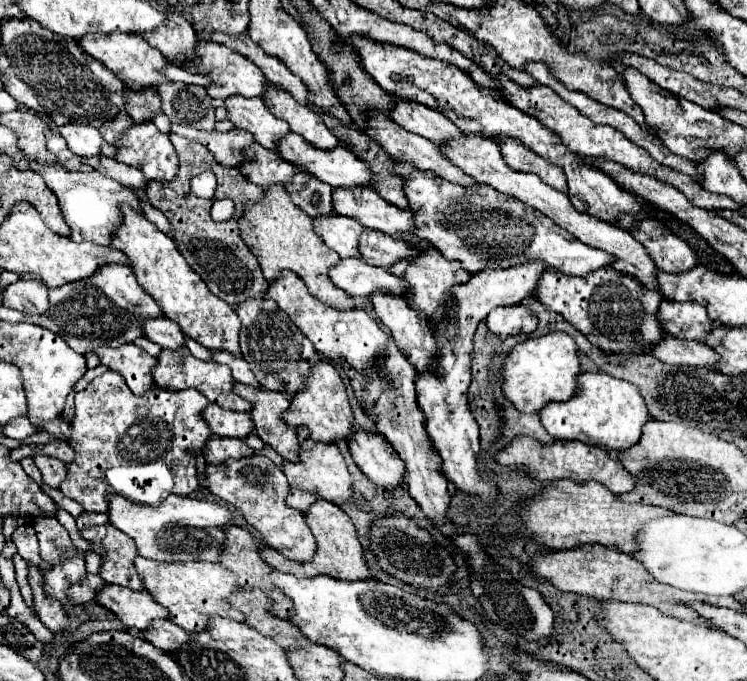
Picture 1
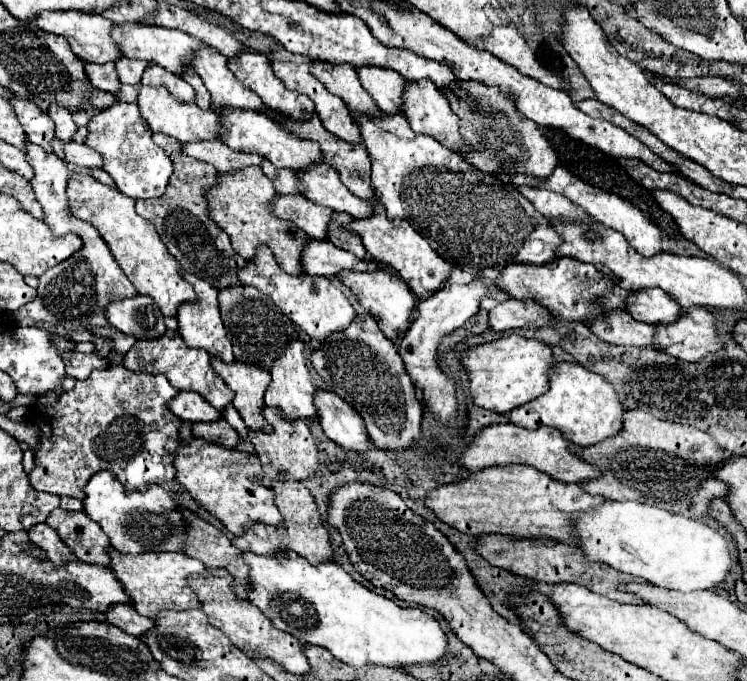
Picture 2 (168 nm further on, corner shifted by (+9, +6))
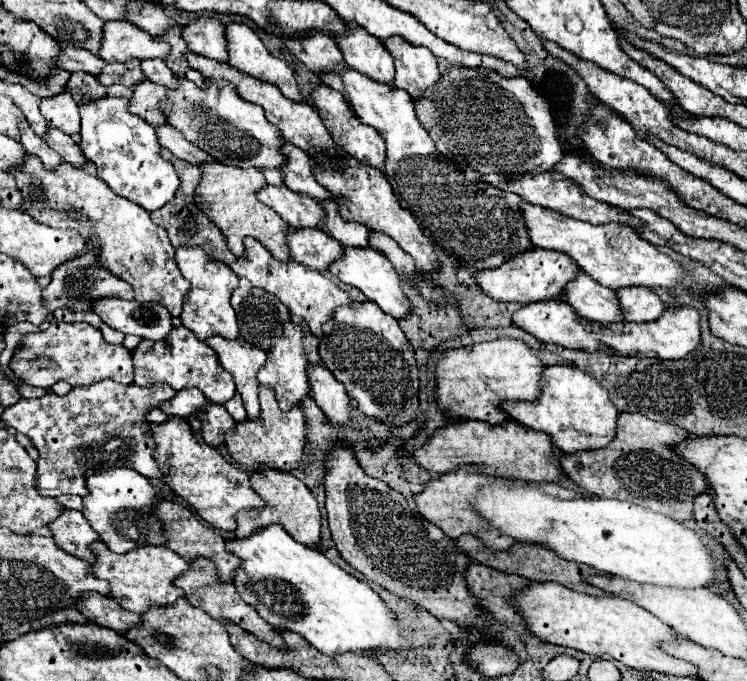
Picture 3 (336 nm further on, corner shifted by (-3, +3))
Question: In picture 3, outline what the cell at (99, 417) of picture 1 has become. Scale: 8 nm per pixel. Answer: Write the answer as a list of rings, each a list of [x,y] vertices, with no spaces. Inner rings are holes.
[[[98,381],[88,387],[74,387],[68,395],[58,397],[56,393],[46,393],[42,399],[20,399],[16,405],[4,409],[2,421],[8,427],[14,427],[18,433],[24,433],[34,447],[38,449],[38,469],[36,469],[36,487],[40,495],[58,497],[58,495],[80,495],[84,497],[84,471],[88,471],[86,461],[126,461],[126,467],[138,471],[144,477],[154,477],[154,441],[148,429],[148,421],[144,419],[146,411],[158,407],[162,401],[174,397],[172,391],[164,383],[156,383],[152,387],[138,385],[116,385],[114,381]]]

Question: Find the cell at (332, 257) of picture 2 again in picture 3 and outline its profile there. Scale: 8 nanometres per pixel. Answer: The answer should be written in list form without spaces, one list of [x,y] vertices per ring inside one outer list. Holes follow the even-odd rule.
[[[288,229],[286,243],[290,247],[292,261],[308,265],[308,269],[326,271],[330,263],[340,259],[342,245],[332,241],[328,233],[320,229]]]

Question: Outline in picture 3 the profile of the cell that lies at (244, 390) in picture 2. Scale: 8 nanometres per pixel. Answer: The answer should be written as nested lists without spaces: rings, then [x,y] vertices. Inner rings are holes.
[[[208,337],[204,343],[216,351],[220,365],[234,377],[236,391],[242,395],[248,415],[258,415],[260,405],[256,373],[260,371],[260,367],[264,367],[266,353],[260,347],[240,339]]]

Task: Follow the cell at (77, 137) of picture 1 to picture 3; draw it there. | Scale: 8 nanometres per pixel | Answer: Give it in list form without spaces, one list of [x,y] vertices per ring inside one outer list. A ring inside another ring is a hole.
[[[70,91],[42,99],[40,111],[50,127],[56,127],[68,135],[80,131],[80,113]]]

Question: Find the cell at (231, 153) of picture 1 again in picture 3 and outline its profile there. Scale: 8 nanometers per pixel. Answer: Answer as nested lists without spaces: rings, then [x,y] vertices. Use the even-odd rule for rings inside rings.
[[[146,79],[132,85],[130,89],[132,89],[132,97],[128,103],[128,111],[136,113],[150,125],[164,125],[166,119],[160,115],[158,103],[164,99],[166,89],[162,85],[146,81]]]

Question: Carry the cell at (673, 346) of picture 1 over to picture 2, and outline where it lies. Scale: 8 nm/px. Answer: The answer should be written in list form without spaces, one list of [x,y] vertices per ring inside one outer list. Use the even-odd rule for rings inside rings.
[[[608,314],[604,322],[592,322],[588,326],[600,340],[618,344],[618,346],[636,346],[636,348],[652,348],[656,326],[638,322],[630,314]]]

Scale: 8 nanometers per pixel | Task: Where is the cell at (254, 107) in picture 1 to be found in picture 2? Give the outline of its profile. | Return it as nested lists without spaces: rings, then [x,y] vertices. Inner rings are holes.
[[[216,48],[200,50],[200,58],[196,58],[196,72],[212,94],[214,112],[222,112],[226,108],[264,108],[260,96],[236,80],[228,68],[228,58],[224,58]]]

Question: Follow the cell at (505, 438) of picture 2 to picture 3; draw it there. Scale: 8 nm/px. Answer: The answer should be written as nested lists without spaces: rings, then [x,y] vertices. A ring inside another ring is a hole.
[[[512,419],[498,425],[488,425],[482,421],[458,421],[440,427],[426,445],[412,453],[414,461],[432,473],[446,473],[456,469],[456,465],[482,467],[486,475],[520,479],[528,483],[558,483],[562,471],[554,461],[554,447],[546,433],[528,429]]]

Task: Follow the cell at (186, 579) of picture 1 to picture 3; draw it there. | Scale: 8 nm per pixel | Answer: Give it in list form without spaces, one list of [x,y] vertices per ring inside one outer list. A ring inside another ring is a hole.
[[[94,541],[90,549],[96,557],[96,561],[92,563],[92,575],[108,581],[110,585],[108,595],[112,595],[112,599],[116,599],[120,607],[134,611],[134,613],[144,613],[148,611],[152,603],[166,607],[166,605],[172,605],[178,597],[184,597],[180,589],[172,585],[172,581],[180,573],[184,573],[190,567],[190,563],[178,557],[176,553],[172,553],[168,547],[146,545],[146,547],[136,547],[128,553],[118,555],[118,553],[112,553],[102,541]]]

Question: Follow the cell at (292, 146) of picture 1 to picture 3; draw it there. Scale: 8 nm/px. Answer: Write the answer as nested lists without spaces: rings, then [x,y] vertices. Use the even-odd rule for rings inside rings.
[[[180,77],[176,89],[166,89],[166,99],[160,103],[160,113],[166,117],[166,123],[178,129],[190,143],[210,153],[218,163],[242,169],[280,167],[280,163],[284,163],[280,153],[284,139],[280,131],[268,123],[264,111],[244,101],[232,83],[208,79],[204,79],[204,83],[206,87],[198,87],[186,77]]]

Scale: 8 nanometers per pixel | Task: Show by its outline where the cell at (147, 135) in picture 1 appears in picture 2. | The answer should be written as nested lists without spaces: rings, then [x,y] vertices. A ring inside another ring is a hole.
[[[116,102],[114,106],[98,112],[88,124],[86,146],[104,156],[104,170],[114,178],[118,190],[134,200],[158,198],[164,194],[168,178],[172,174],[172,160],[168,154],[152,142],[152,130],[140,116],[138,104]]]

